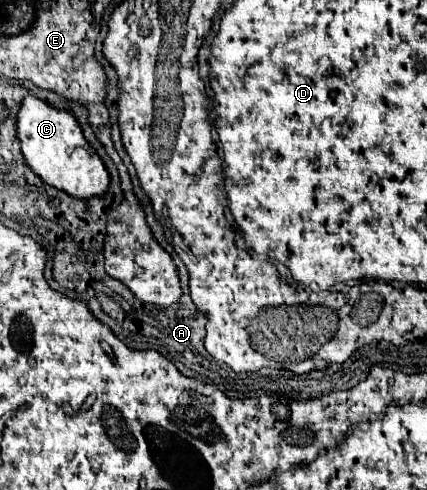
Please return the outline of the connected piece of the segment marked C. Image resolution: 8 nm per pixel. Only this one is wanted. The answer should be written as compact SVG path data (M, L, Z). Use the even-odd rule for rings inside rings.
M29 95L23 99L17 113L17 137L21 141L21 151L27 165L37 173L47 185L61 189L79 199L103 197L109 191L111 177L103 159L93 151L85 139L77 117L67 109L55 109L51 103Z

